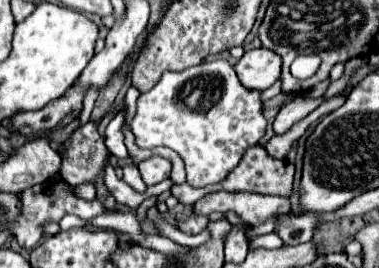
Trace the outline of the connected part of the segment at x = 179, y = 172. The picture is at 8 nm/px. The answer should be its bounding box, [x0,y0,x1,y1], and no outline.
[150,148,186,184]

